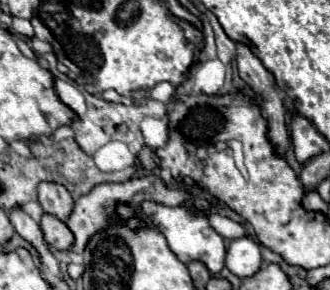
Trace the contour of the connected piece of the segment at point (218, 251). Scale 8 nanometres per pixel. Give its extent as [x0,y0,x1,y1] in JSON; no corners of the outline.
[141,201,225,273]

